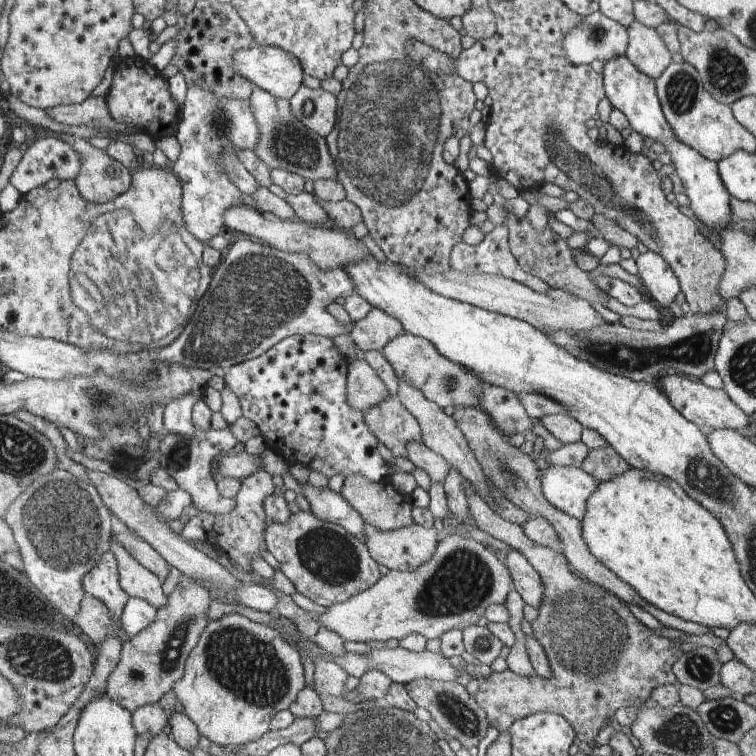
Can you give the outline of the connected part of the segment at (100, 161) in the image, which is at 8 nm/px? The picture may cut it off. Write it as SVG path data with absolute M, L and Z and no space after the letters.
M62 133L61 138L81 155L81 172L74 181L86 200L91 203L107 203L131 188L130 172L106 150L69 133Z

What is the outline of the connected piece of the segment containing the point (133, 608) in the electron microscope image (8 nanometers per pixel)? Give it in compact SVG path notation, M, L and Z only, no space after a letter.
M129 597L120 624L130 638L152 624L157 617L157 608L143 598Z

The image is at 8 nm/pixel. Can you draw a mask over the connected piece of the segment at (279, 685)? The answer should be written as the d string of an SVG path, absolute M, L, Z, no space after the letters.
M239 613L225 614L218 619L209 619L209 624L205 626L204 632L200 636L200 640L197 642L196 648L189 654L188 660L185 662L185 673L180 680L177 680L173 686L173 690L176 693L177 700L184 706L184 713L189 715L195 723L197 723L197 729L202 736L205 736L212 743L219 744L223 747L242 746L250 741L260 740L260 736L264 736L268 732L268 726L270 721L274 718L276 713L282 712L284 709L288 709L289 706L297 699L298 693L304 688L306 682L304 682L304 666L302 666L302 658L300 654L292 648L291 644L286 644L282 640L282 636L276 632L276 629L271 628L265 623L253 622L246 616Z

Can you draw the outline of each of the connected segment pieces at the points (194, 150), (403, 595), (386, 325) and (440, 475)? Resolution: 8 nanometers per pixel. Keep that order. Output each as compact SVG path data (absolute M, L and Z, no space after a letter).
M188 87L185 103L180 110L180 122L174 136L178 139L181 151L172 171L184 184L184 194L181 198L181 210L189 233L207 243L212 236L222 228L222 212L228 212L233 206L242 205L240 194L236 187L220 167L219 156L222 151L237 154L238 149L255 150L260 140L260 130L255 122L252 106L249 100L218 97L204 87Z
M445 533L441 536L436 552L428 562L415 571L389 570L380 581L363 590L346 602L327 607L319 616L321 626L337 632L343 642L386 642L402 640L409 634L420 633L426 638L440 638L452 629L462 630L476 625L485 616L489 606L504 605L506 596L512 590L512 580L508 568L496 558L496 553L474 538L464 538L460 534Z
M371 307L371 311L362 320L355 322L349 335L355 342L355 346L358 346L360 350L366 352L381 351L393 338L396 338L403 332L404 327L398 319L395 319L392 315L386 314L386 311Z
M423 441L410 442L406 456L416 467L422 468L434 482L444 482L451 468L449 462L437 452L430 450Z

